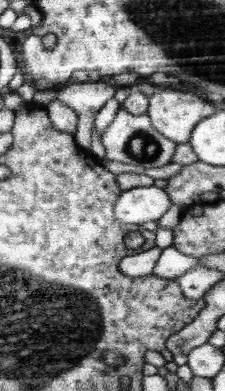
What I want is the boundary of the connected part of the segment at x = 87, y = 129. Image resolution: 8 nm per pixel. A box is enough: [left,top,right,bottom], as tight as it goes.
[51,82,117,148]

